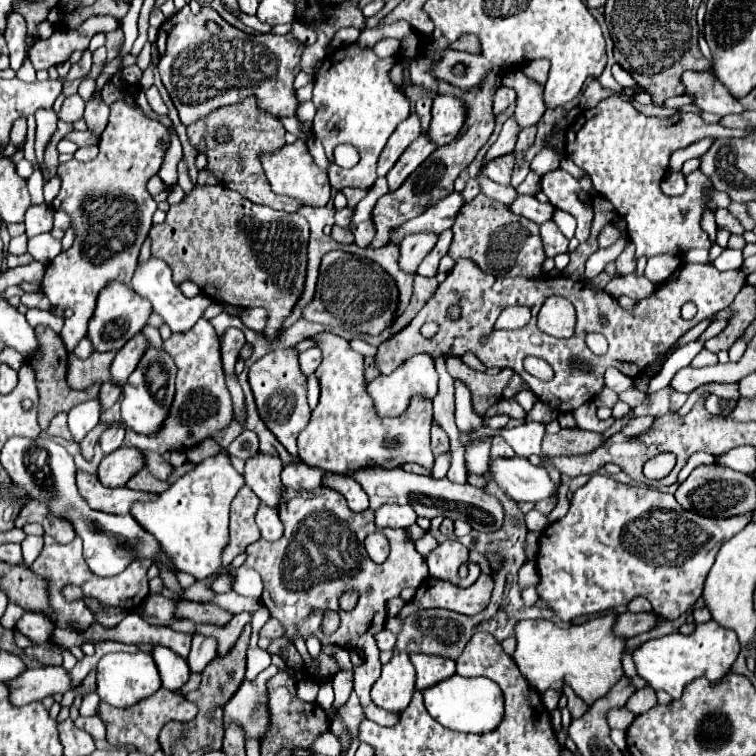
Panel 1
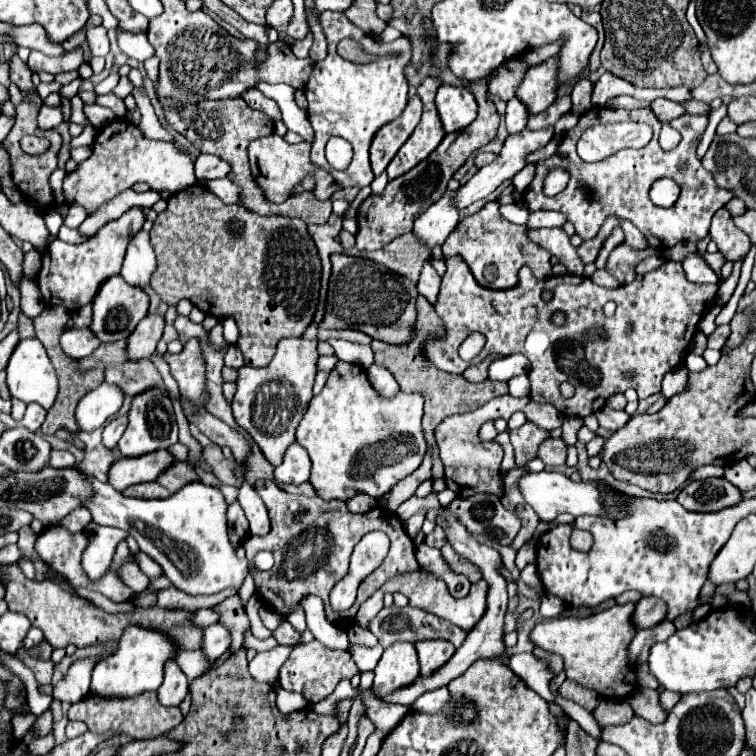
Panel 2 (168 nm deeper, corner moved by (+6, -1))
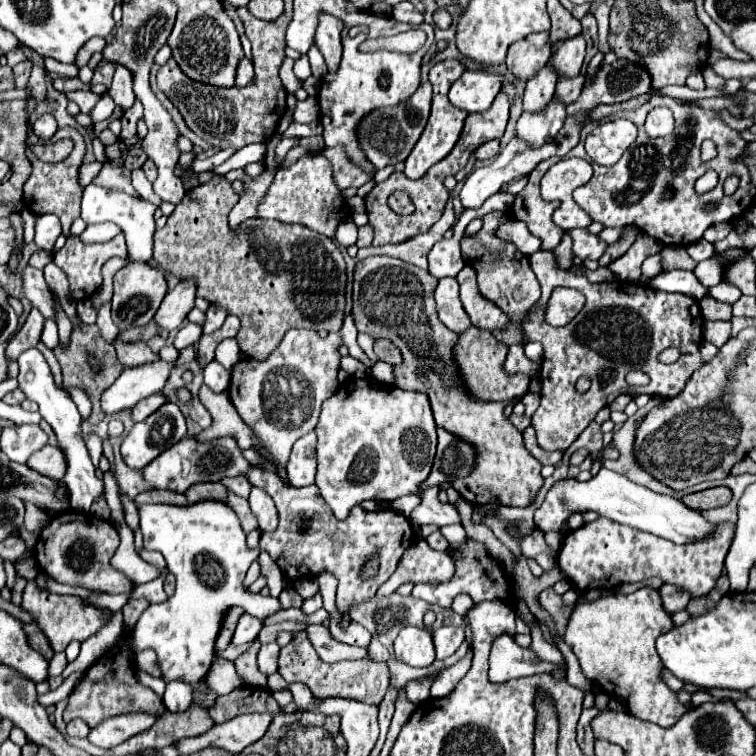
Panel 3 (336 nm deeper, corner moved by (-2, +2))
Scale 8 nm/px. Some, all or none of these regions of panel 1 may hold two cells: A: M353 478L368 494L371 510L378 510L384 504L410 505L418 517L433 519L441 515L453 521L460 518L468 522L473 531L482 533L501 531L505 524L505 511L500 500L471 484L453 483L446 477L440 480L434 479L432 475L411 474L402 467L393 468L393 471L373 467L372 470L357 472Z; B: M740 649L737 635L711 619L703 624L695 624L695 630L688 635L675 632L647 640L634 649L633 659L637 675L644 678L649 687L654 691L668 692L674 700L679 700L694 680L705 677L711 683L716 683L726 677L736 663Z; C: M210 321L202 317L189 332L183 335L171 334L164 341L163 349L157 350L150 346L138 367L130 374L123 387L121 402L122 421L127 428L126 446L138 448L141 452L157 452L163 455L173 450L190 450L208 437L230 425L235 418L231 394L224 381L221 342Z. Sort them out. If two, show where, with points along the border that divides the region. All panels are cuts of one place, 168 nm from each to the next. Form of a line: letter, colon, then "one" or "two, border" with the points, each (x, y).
A: one
B: one
C: two, border (164, 348), (176, 371), (175, 394), (168, 415), (155, 434), (143, 435), (127, 429)

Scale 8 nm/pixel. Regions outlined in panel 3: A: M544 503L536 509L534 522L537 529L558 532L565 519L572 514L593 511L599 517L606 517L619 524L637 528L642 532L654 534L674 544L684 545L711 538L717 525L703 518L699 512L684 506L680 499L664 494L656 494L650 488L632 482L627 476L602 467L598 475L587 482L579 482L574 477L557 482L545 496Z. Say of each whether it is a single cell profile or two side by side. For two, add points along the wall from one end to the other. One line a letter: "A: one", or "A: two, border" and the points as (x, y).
A: one

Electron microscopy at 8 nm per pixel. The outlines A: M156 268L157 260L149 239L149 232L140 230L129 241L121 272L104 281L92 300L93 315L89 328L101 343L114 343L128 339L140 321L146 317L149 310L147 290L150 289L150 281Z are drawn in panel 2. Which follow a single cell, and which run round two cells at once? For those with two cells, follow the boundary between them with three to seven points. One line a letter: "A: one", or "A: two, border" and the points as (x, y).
A: two, border (119, 273), (129, 284), (146, 290)

